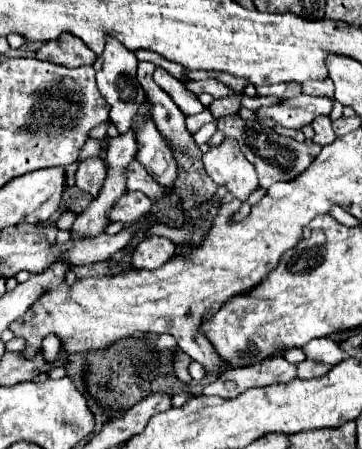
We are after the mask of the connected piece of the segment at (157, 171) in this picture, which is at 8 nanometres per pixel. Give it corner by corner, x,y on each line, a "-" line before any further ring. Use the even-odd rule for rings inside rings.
148,119
144,127
138,127
136,139
138,155
134,155
134,159
146,167
148,175
152,175
162,187
166,187
166,193
170,193
178,177
176,159
166,141
162,141
162,135
158,133
152,119

